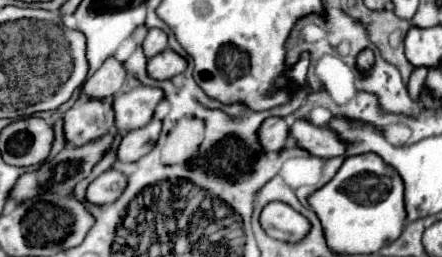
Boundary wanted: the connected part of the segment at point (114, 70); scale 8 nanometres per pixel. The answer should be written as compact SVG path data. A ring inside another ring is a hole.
M109 58L103 62L103 66L83 84L83 94L87 98L99 98L99 100L109 100L113 98L123 82L125 82L125 68L121 62L117 62L115 58Z

